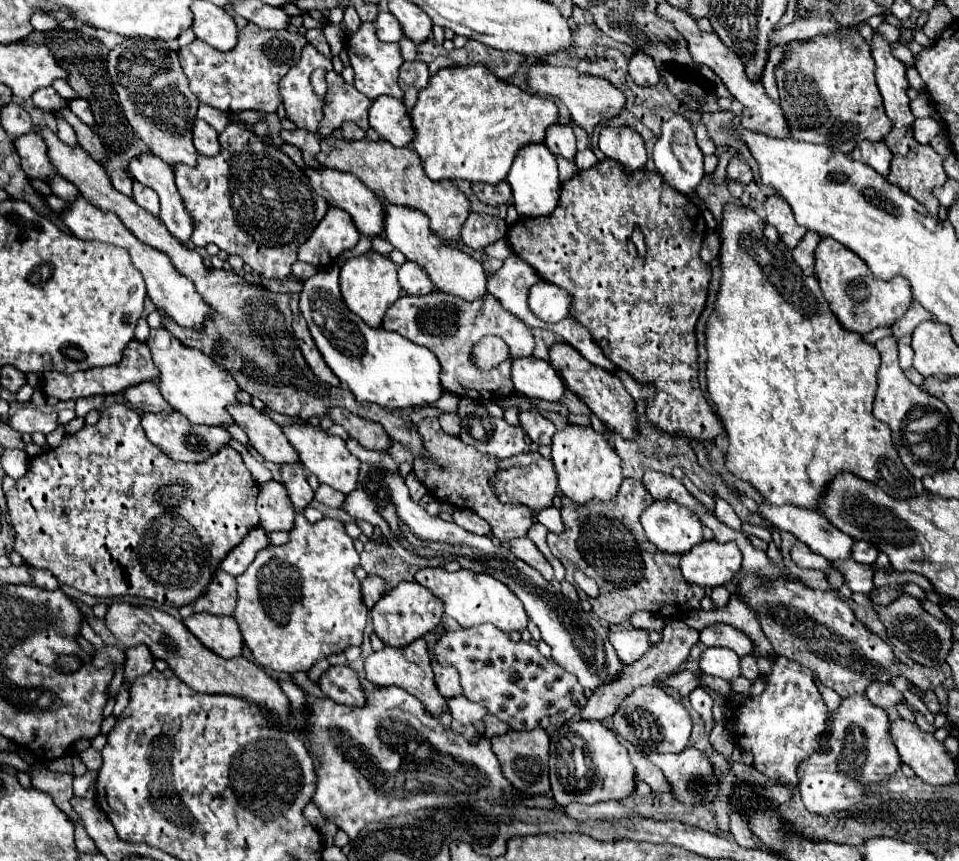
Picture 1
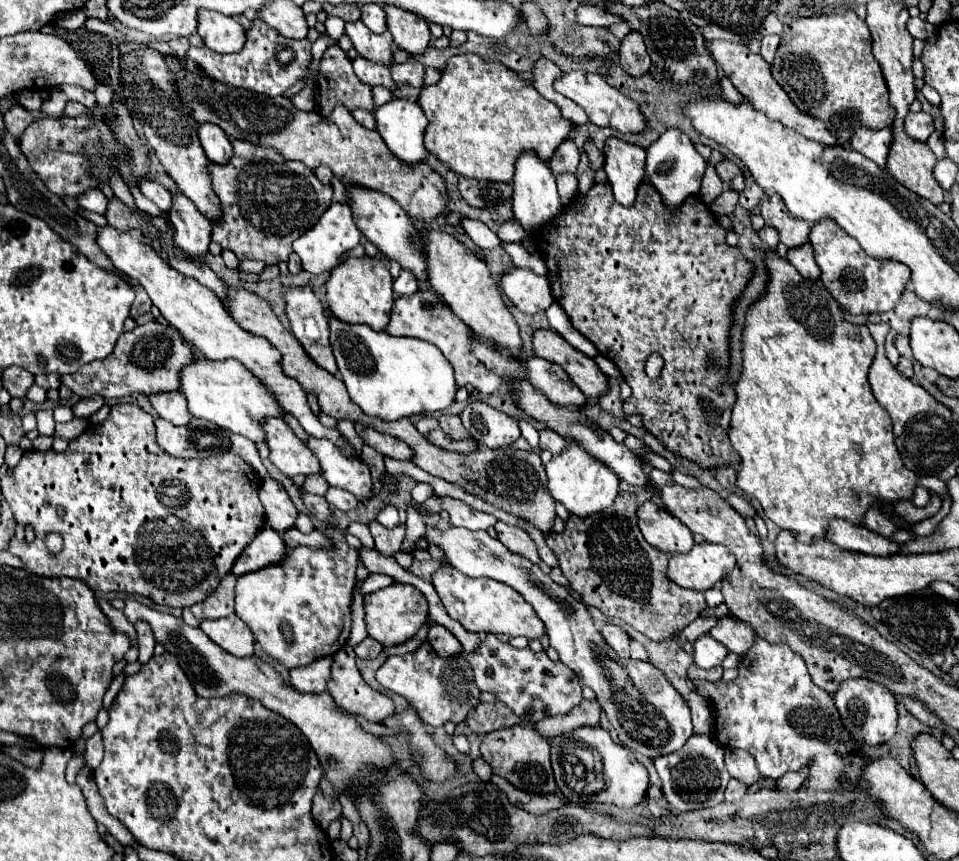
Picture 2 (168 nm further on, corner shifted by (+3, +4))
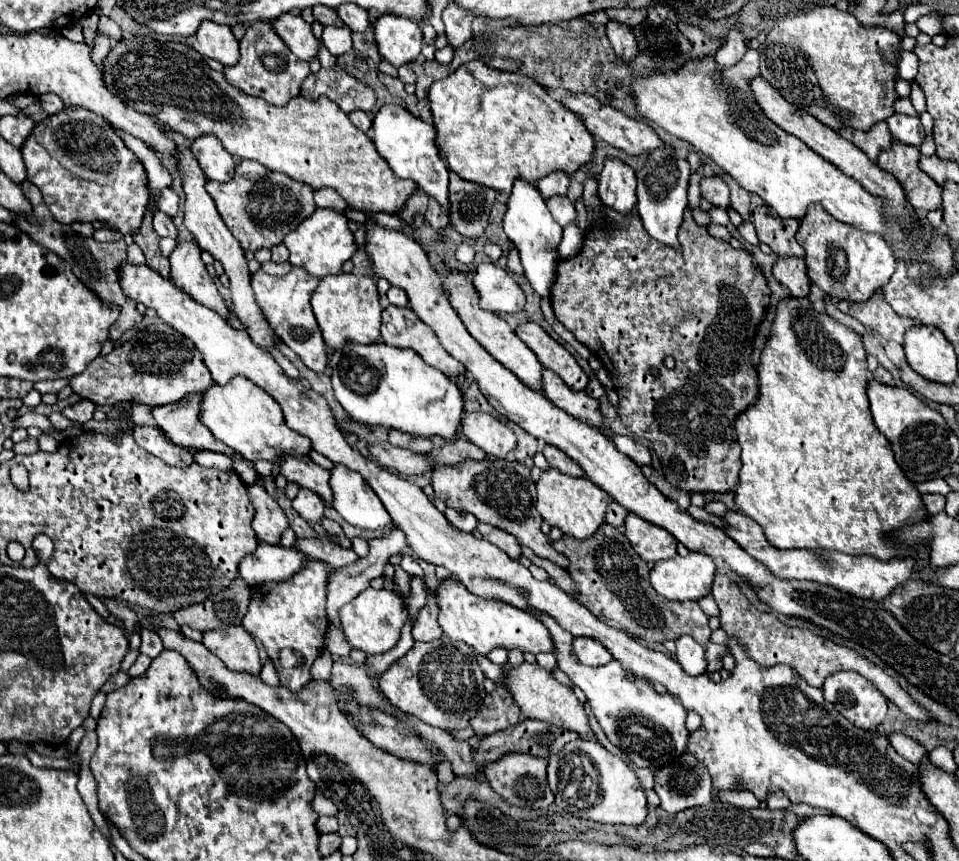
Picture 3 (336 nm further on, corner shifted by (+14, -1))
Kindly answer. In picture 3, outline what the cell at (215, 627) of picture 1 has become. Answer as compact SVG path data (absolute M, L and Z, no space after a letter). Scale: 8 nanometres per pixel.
M230 626L226 630L204 632L202 644L216 654L230 670L260 674L262 662L252 636L242 626Z

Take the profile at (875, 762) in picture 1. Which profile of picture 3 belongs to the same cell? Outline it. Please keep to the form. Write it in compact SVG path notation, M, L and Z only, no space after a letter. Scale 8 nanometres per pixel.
M836 672L830 674L822 686L824 698L834 702L854 726L864 730L876 730L886 716L884 694L858 672Z

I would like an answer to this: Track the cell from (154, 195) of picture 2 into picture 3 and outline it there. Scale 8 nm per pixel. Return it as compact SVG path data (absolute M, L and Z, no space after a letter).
M164 188L160 192L160 200L158 200L158 206L162 212L166 212L168 216L176 216L178 212L178 204L180 204L180 198L178 198L178 192L172 190L172 188Z

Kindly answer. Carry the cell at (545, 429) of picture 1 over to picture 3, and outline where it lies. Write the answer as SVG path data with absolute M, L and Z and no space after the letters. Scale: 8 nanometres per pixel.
M544 446L542 454L546 456L546 460L550 462L552 468L556 468L564 474L568 474L568 476L586 476L586 472L570 456L566 456L562 450L558 450L556 446Z

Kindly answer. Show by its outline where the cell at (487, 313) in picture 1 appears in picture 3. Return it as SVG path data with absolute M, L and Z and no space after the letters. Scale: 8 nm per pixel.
M390 304L382 312L382 338L388 346L412 348L426 364L438 368L446 376L464 374L464 366L444 350L436 334L410 308Z

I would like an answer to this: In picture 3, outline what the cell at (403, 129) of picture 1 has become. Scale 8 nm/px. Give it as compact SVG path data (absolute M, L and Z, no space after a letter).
M386 104L380 108L380 112L374 116L374 144L376 150L380 152L382 158L390 164L396 176L400 178L410 178L414 180L428 196L434 196L442 208L449 209L448 200L448 176L432 176L440 172L448 172L446 162L440 158L438 148L436 148L436 130L434 126L426 124L424 120L412 116L406 108L396 106L396 104Z

